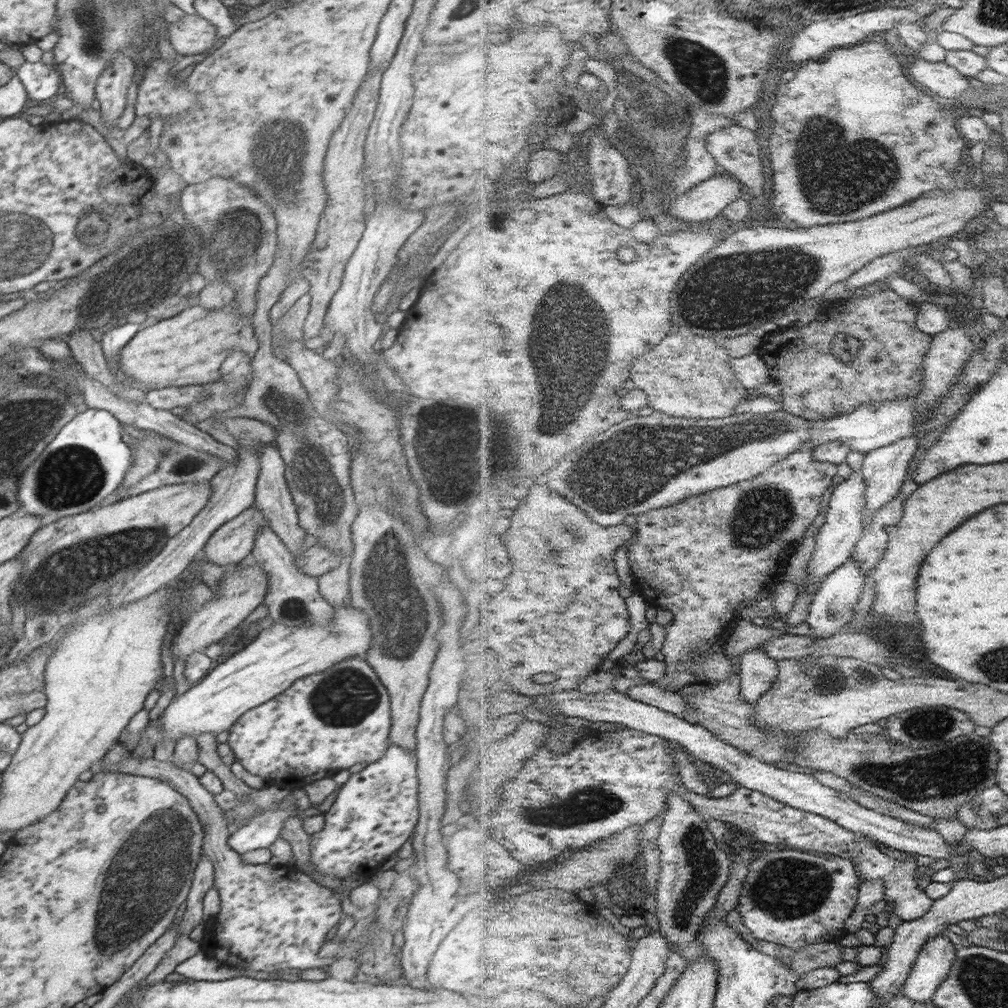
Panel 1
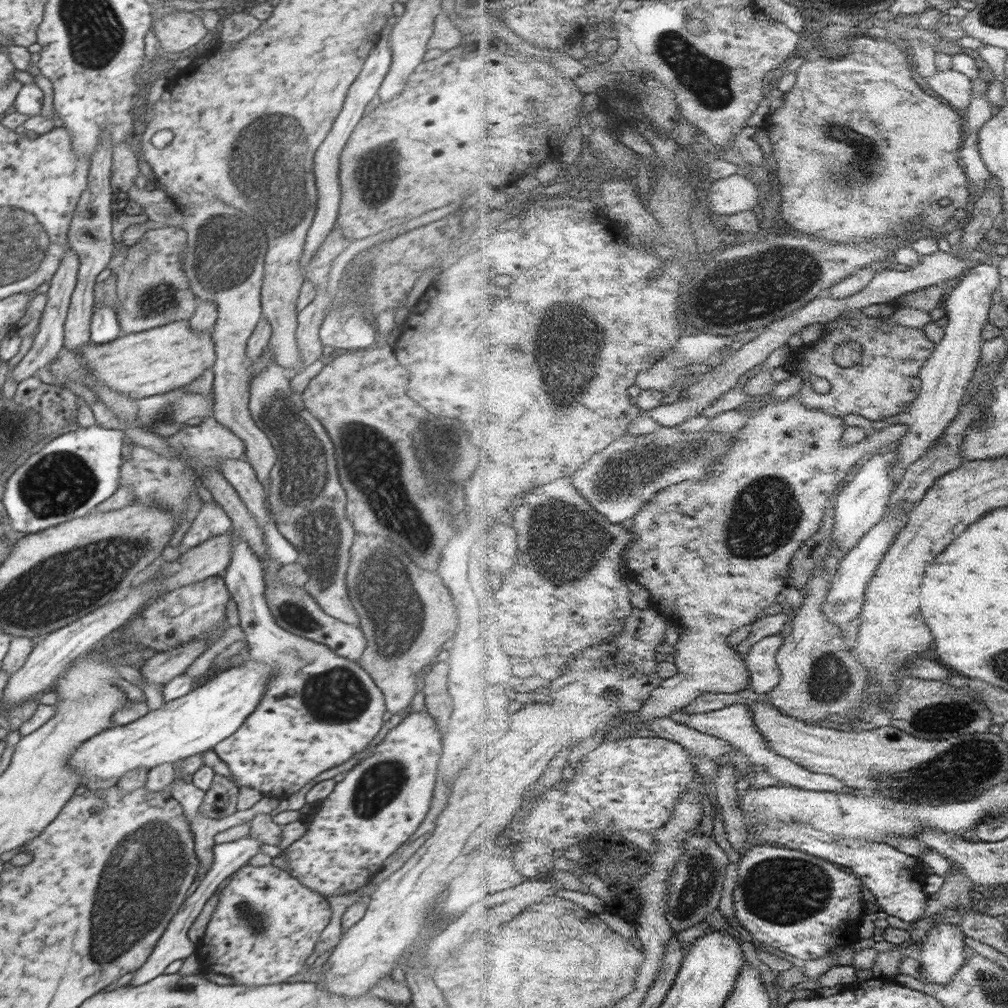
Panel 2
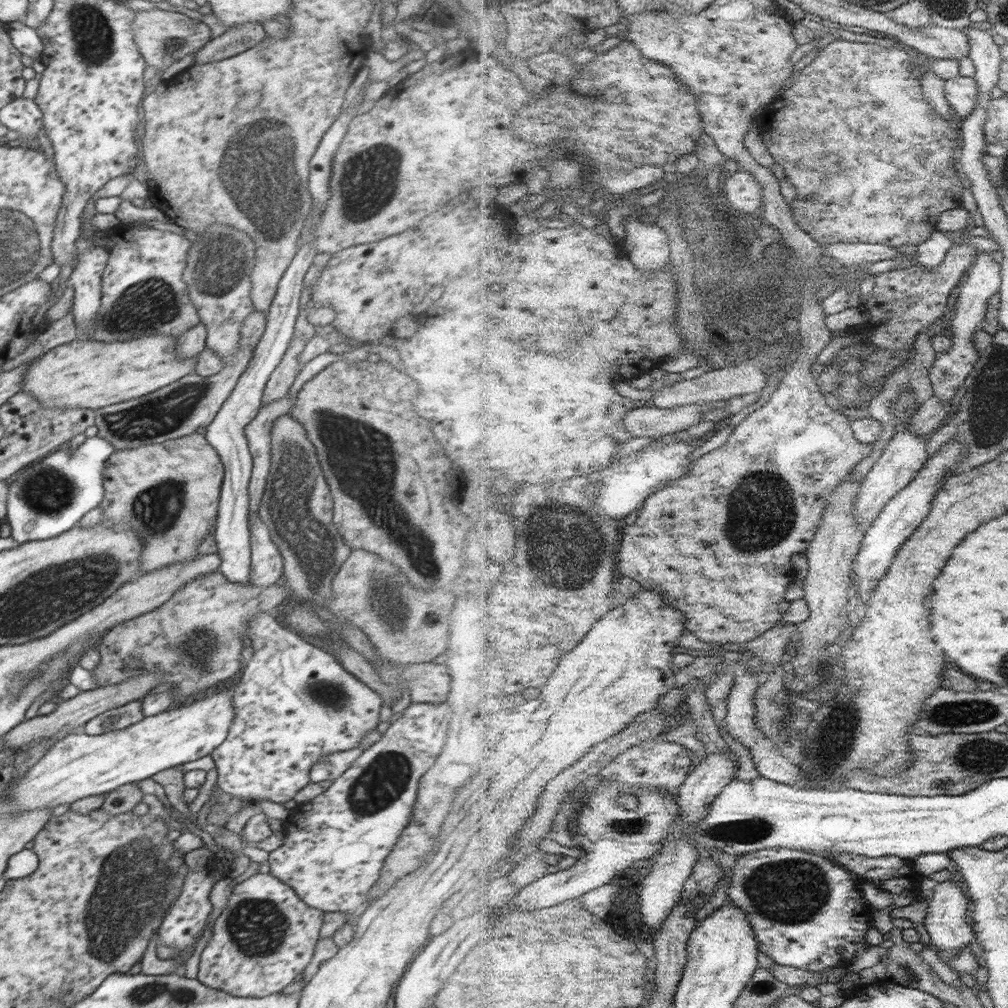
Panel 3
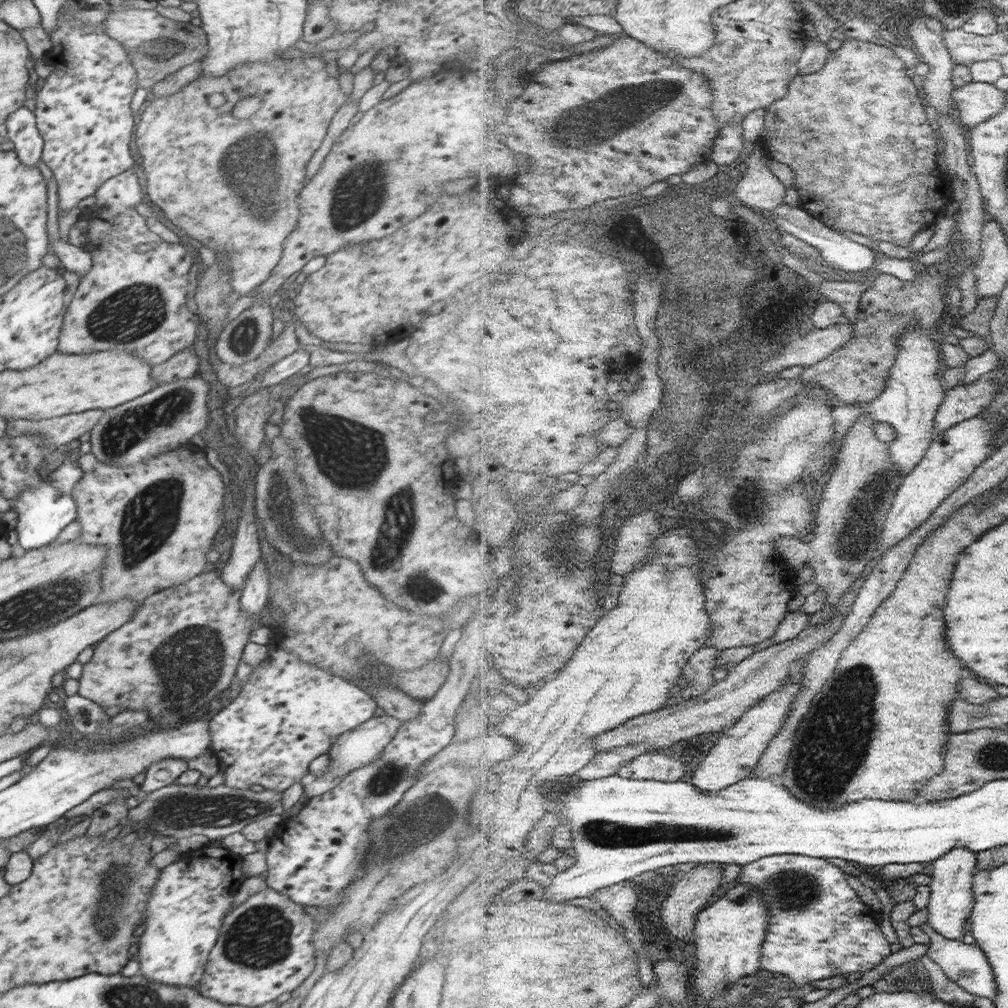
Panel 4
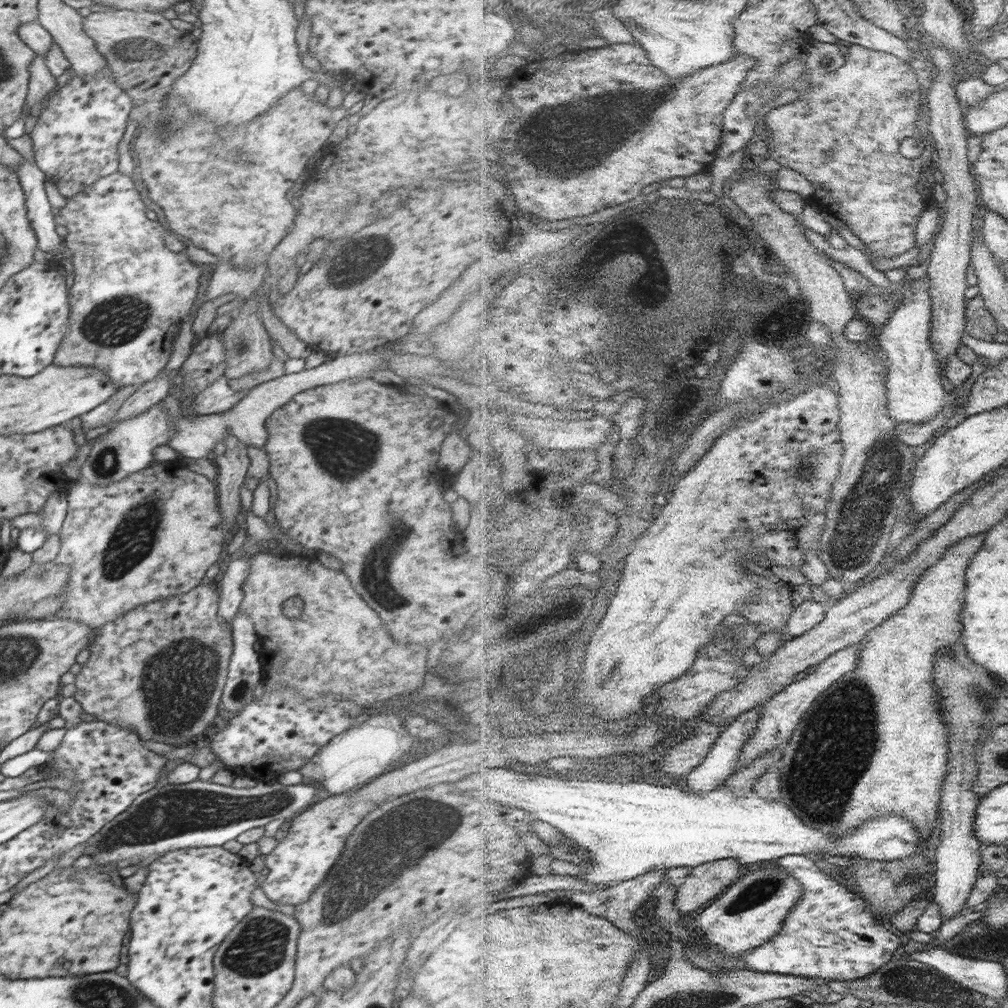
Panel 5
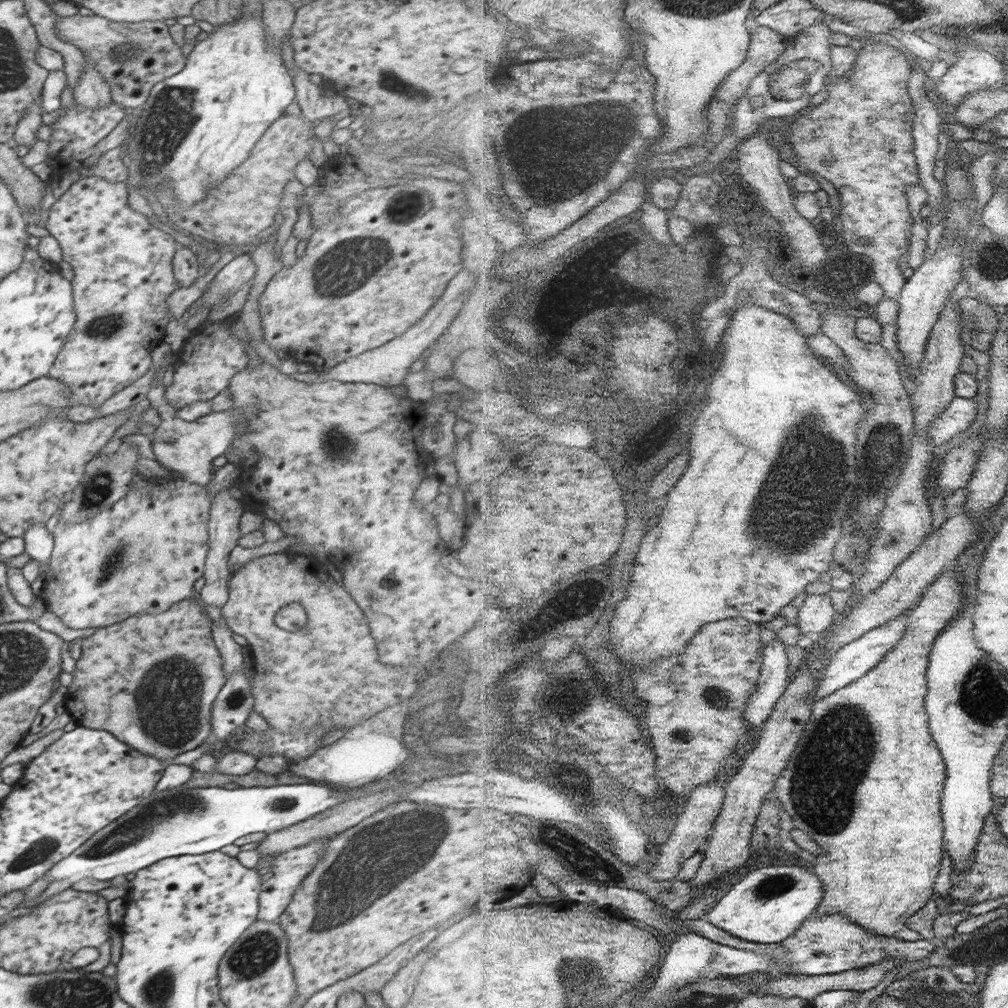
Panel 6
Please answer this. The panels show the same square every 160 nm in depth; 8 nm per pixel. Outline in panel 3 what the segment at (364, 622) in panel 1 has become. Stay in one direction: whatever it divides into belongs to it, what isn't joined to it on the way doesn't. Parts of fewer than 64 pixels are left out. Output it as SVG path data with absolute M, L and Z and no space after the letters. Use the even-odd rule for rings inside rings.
M224 687L222 691L212 696L202 695L201 700L198 701L190 699L182 705L171 707L154 716L146 716L136 724L131 724L122 730L96 735L86 734L80 730L66 735L62 740L54 743L46 754L26 771L26 776L22 780L18 780L18 784L9 794L9 805L5 808L5 814L17 814L26 810L31 812L35 808L56 808L62 804L72 804L80 798L109 793L124 784L138 783L148 779L166 768L194 762L208 756L224 742L228 734L235 711L232 708L234 691L235 689Z

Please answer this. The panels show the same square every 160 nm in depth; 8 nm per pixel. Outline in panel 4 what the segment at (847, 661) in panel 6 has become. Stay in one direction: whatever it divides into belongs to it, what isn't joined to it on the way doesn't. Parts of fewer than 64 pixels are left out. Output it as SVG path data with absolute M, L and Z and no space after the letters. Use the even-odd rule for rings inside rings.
M786 683L776 692L767 695L752 707L731 729L720 733L720 739L711 749L705 760L693 776L693 782L702 792L725 791L733 784L750 777L761 763L766 751L776 737L785 729L787 720L791 717L797 696L803 692L803 684Z

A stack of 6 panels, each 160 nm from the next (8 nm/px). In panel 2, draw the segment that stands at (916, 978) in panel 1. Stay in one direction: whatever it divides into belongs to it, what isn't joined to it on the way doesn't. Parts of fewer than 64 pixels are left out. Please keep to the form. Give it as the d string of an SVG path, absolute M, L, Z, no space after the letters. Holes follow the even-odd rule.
M934 923L922 945L920 976L922 981L946 984L964 964L964 934L961 925Z

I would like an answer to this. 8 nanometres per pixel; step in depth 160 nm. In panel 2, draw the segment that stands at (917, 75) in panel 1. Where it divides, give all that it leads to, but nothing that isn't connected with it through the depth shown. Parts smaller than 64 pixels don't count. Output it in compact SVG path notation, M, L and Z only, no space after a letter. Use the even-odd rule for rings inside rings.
M953 68L950 70L937 70L934 76L926 79L925 87L942 96L948 103L956 108L966 109L972 98L973 82L964 74Z

